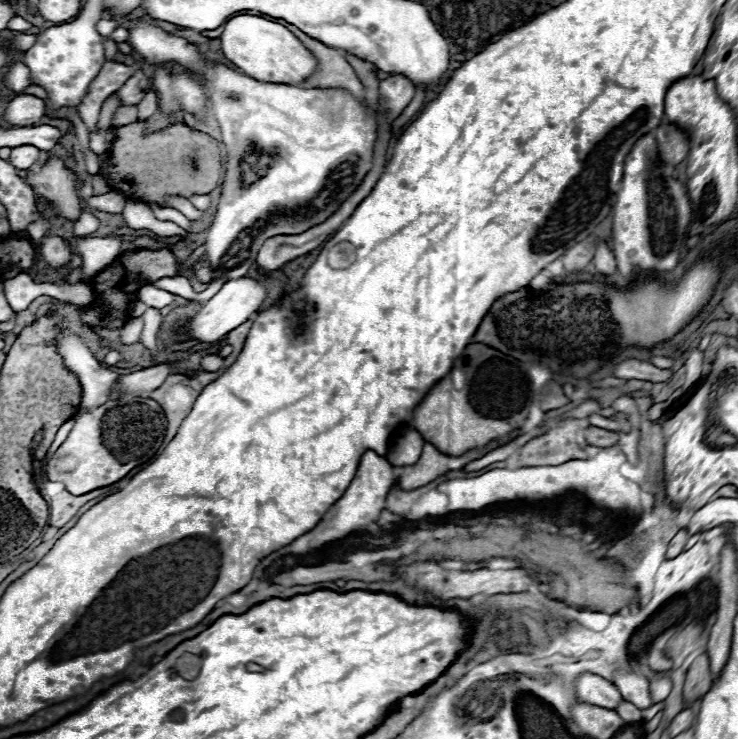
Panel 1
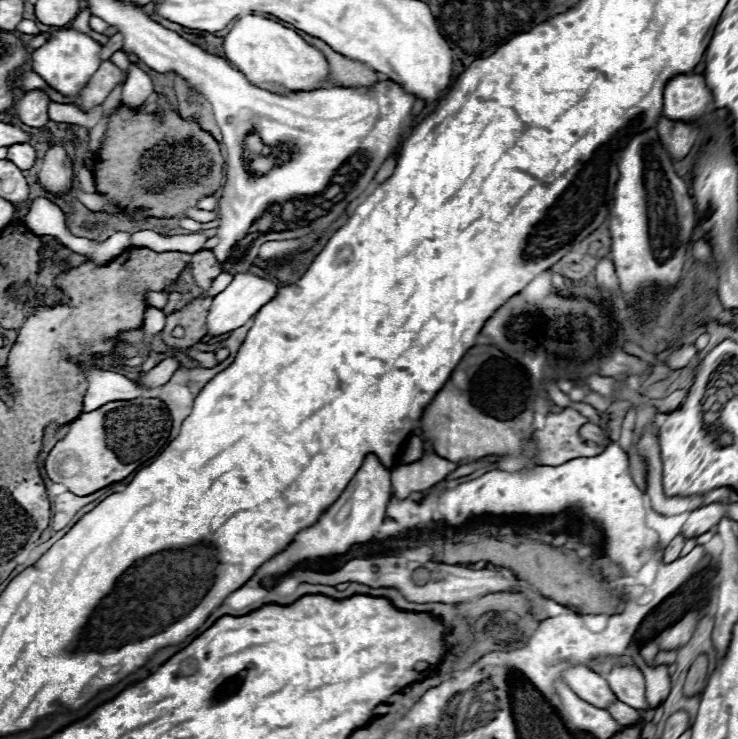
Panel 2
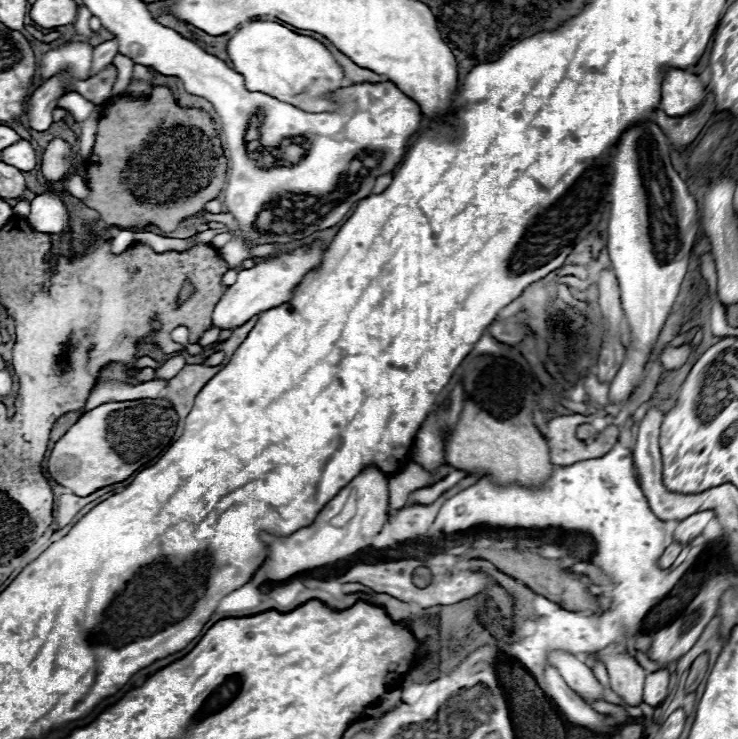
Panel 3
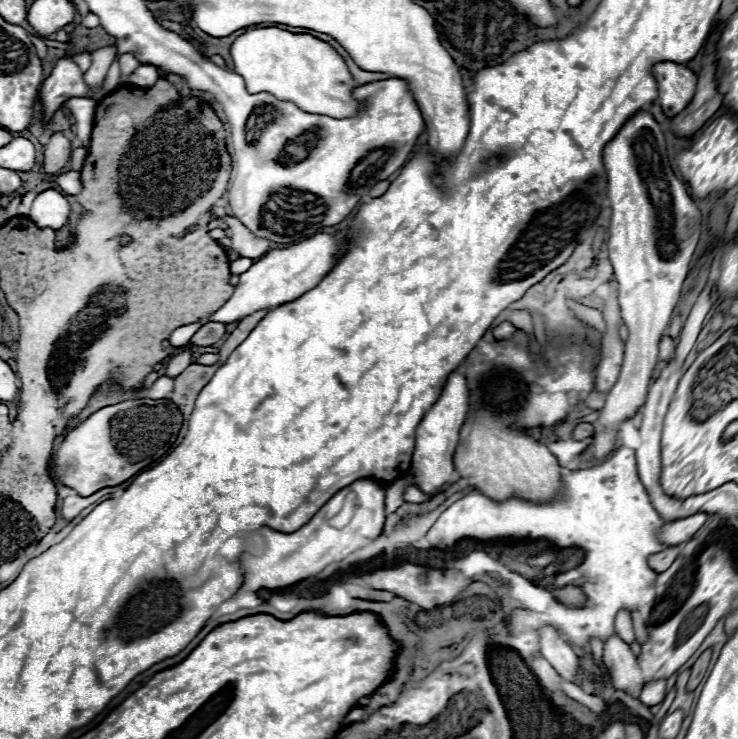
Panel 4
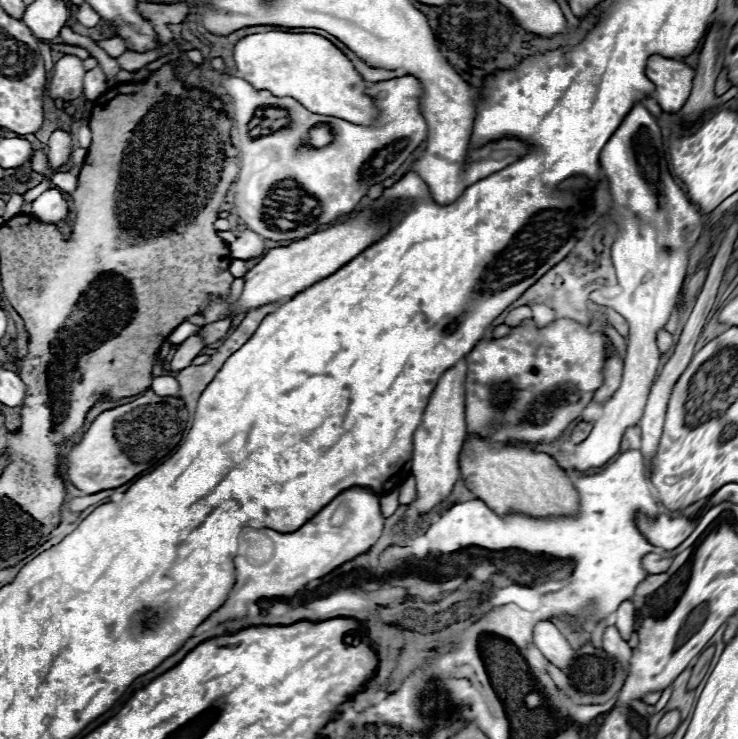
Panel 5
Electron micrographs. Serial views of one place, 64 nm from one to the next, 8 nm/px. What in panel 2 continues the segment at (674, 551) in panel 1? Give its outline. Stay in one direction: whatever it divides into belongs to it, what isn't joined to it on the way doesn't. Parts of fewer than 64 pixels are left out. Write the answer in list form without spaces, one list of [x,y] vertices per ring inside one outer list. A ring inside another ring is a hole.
[[[678,534],[678,536],[666,546],[666,550],[664,550],[664,562],[672,562],[672,560],[676,560],[676,558],[680,556],[680,550],[682,550],[684,542],[686,542],[686,538],[684,538],[682,534]]]

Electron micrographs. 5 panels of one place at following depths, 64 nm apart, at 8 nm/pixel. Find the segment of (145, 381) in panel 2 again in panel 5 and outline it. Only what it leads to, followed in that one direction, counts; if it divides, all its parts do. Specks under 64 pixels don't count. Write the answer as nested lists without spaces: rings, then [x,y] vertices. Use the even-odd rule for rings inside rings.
[[[198,332],[194,336],[190,336],[186,342],[182,342],[170,362],[170,372],[180,372],[184,370],[184,366],[190,366],[192,360],[200,354],[200,350],[204,348],[206,344],[202,342],[202,338],[198,336]]]

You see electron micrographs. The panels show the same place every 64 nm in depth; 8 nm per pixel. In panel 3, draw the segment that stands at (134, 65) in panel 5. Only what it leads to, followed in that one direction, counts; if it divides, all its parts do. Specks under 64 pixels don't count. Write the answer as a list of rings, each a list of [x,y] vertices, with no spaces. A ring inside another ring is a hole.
[[[116,54],[112,64],[118,68],[118,80],[114,84],[114,90],[112,90],[112,98],[118,98],[124,94],[126,86],[130,84],[130,78],[132,78],[132,68],[134,68],[134,62],[124,56],[124,54]]]

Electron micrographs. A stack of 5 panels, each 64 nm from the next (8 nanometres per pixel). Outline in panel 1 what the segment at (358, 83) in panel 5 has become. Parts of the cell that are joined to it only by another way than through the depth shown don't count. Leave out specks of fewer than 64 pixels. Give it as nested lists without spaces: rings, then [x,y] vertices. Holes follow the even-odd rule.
[[[238,14],[224,24],[224,32],[220,36],[224,56],[234,62],[244,74],[262,80],[262,82],[302,82],[306,80],[314,68],[314,56],[302,46],[302,42],[282,24],[272,22],[254,14]]]

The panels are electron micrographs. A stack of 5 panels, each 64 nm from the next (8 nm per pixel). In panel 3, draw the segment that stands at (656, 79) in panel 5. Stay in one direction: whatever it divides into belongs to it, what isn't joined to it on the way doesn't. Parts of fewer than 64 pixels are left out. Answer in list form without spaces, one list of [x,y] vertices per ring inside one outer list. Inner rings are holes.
[[[668,70],[662,82],[662,102],[660,108],[672,116],[678,118],[680,114],[690,114],[704,102],[706,90],[702,80],[696,74],[690,74],[686,70]]]

